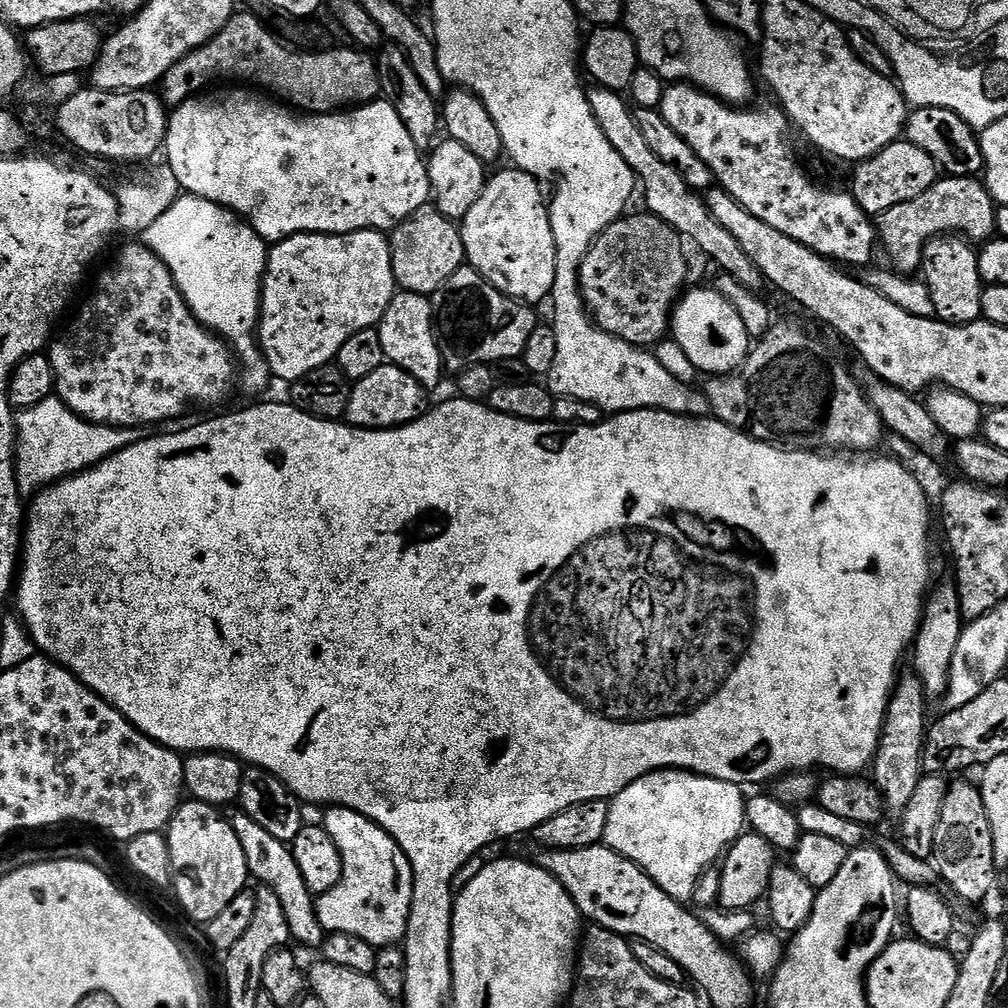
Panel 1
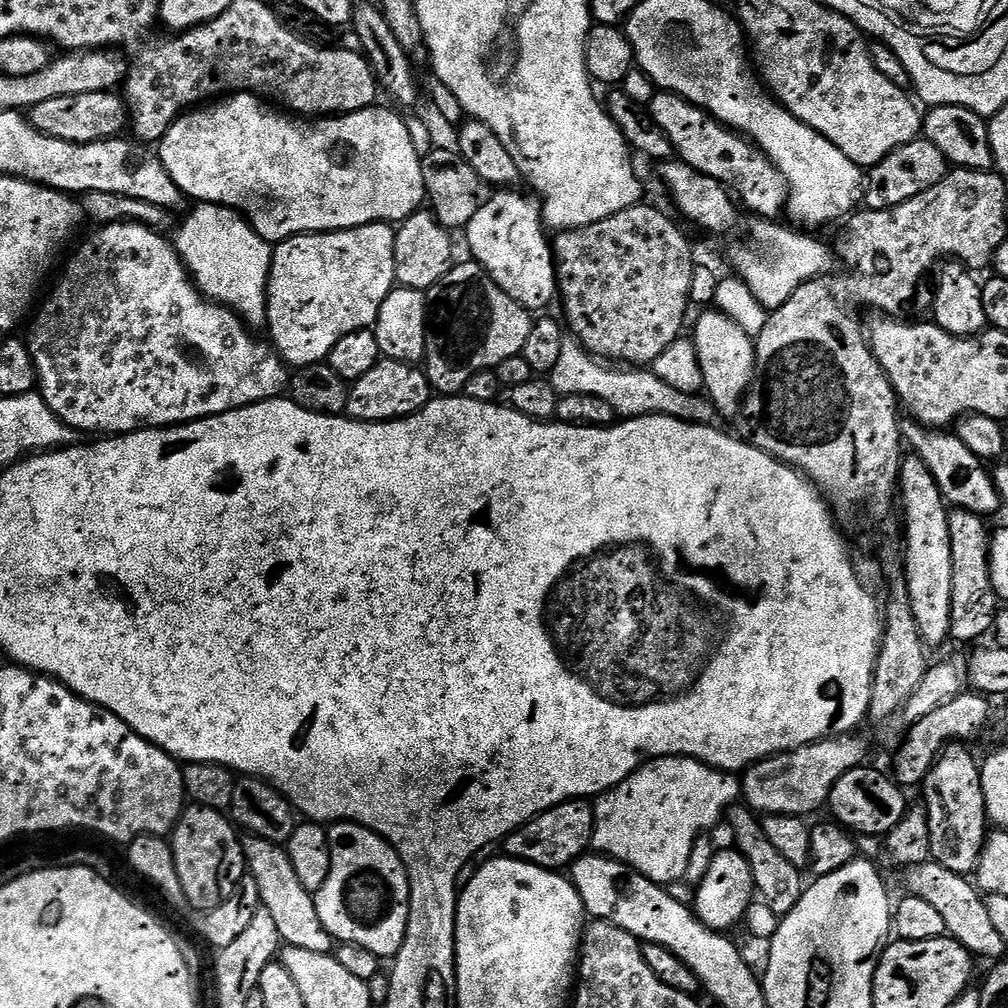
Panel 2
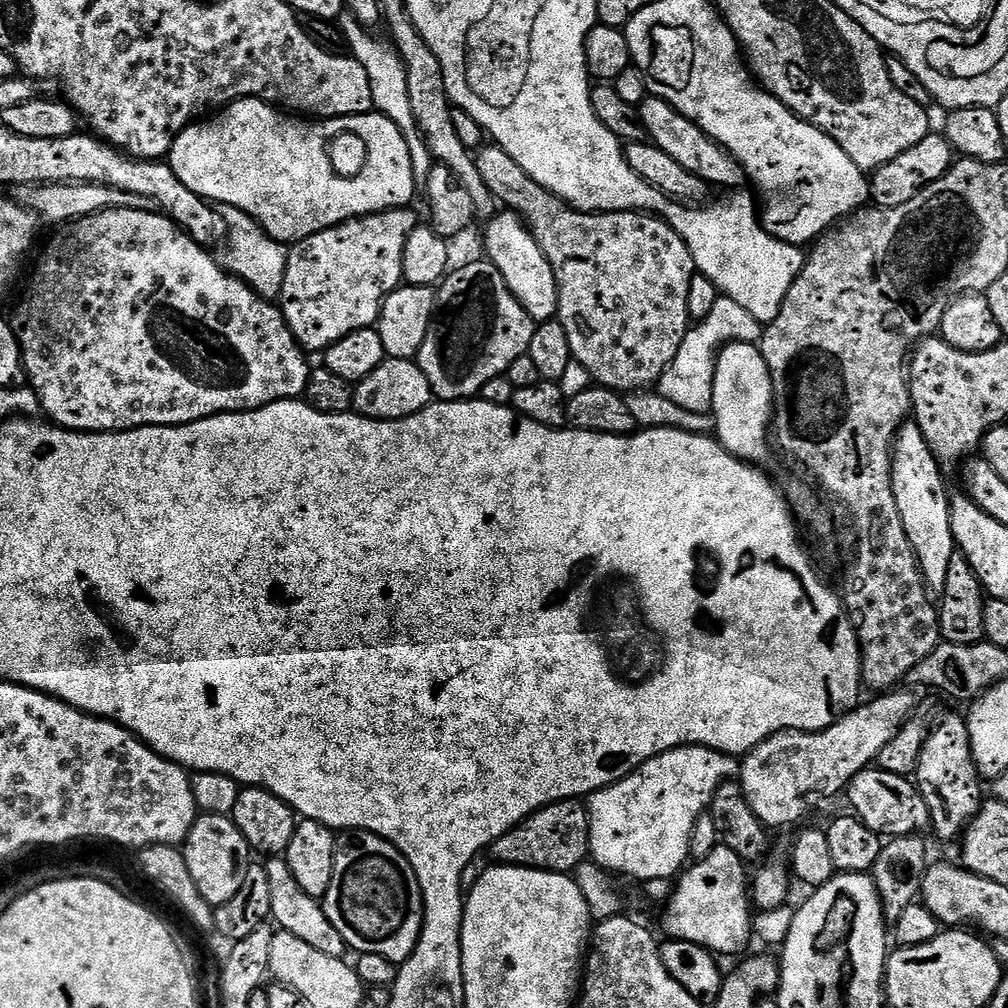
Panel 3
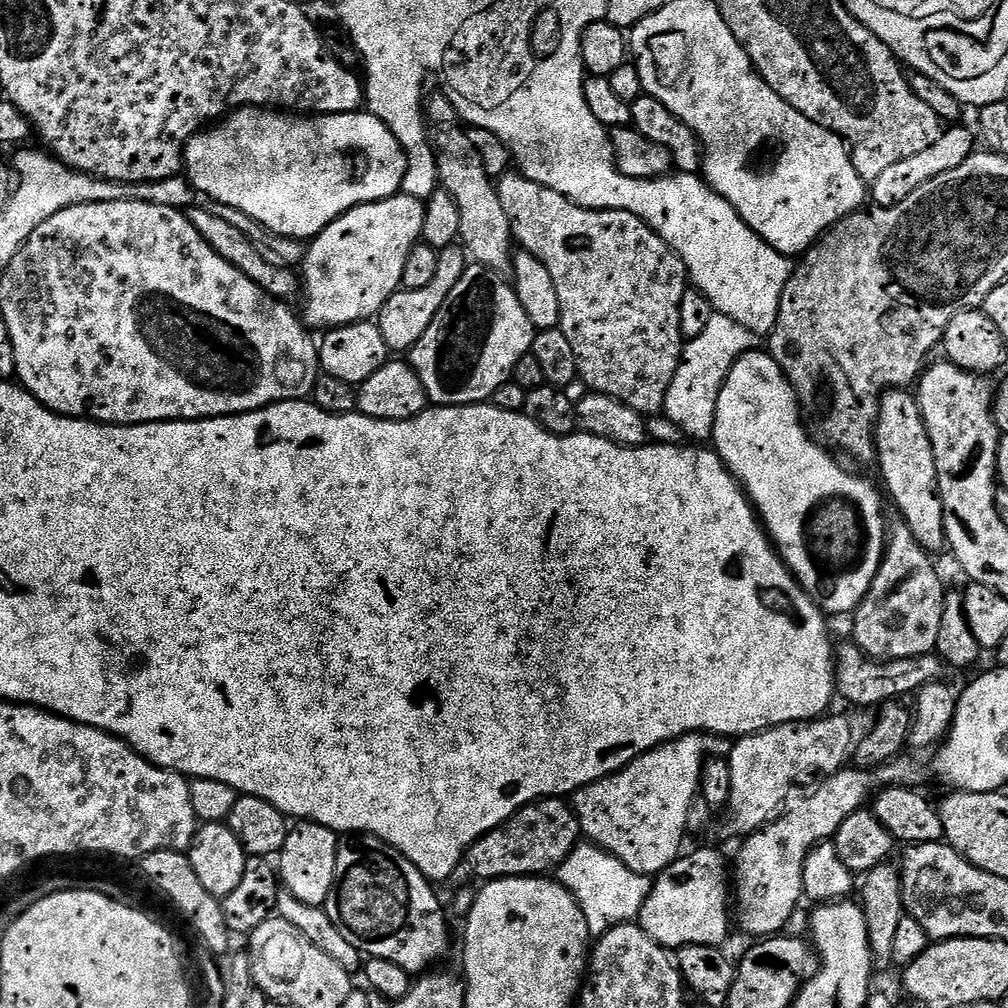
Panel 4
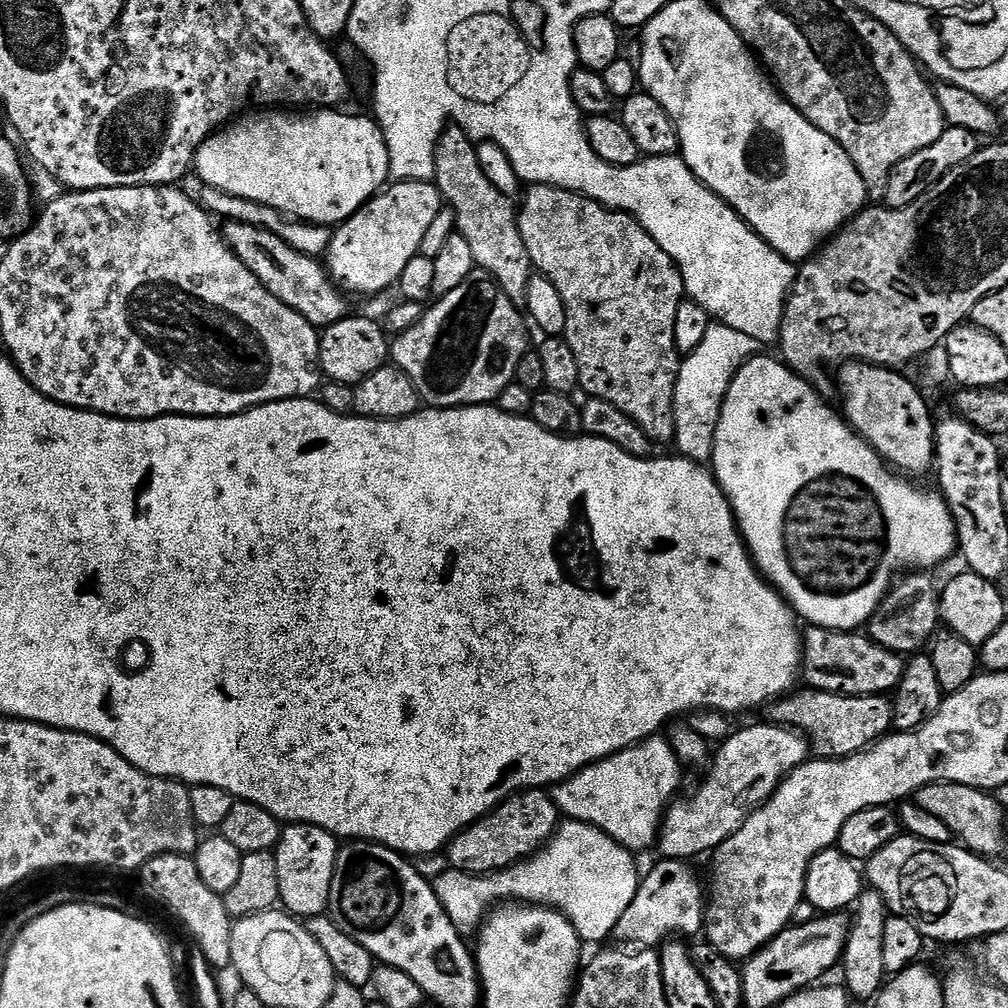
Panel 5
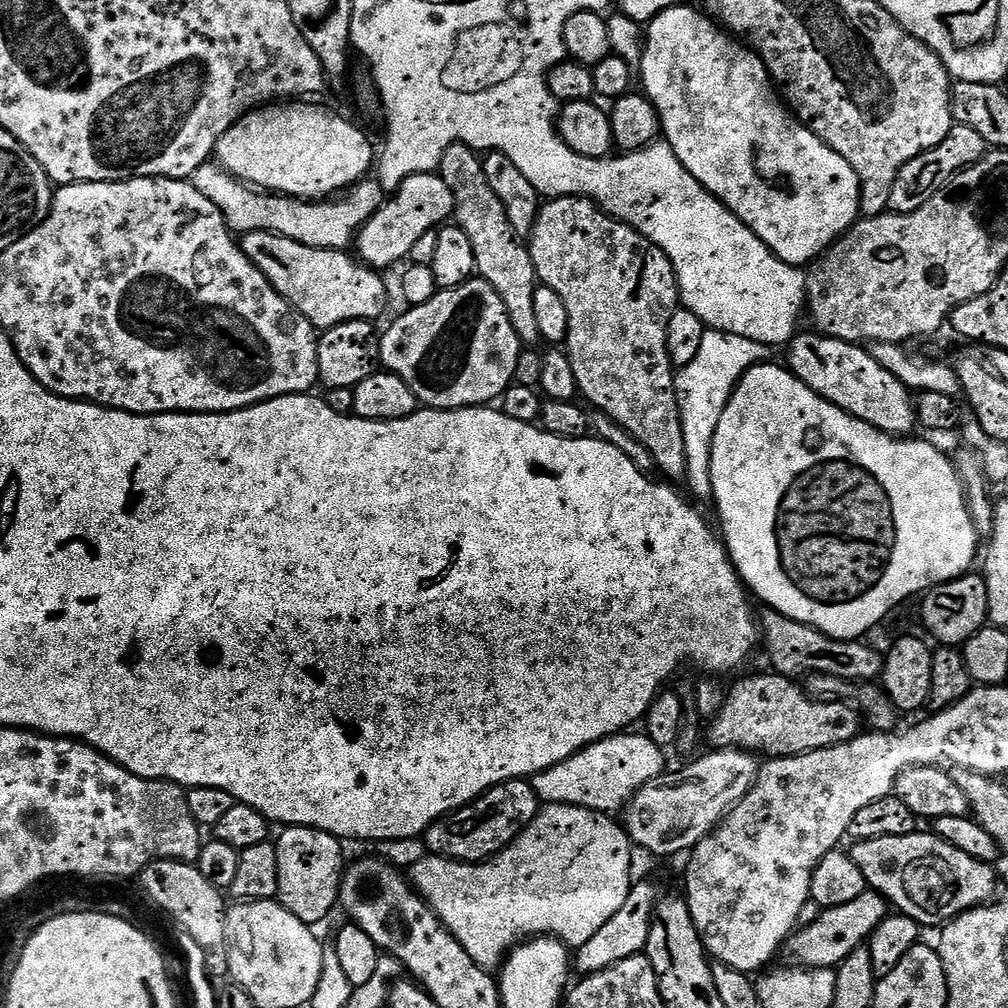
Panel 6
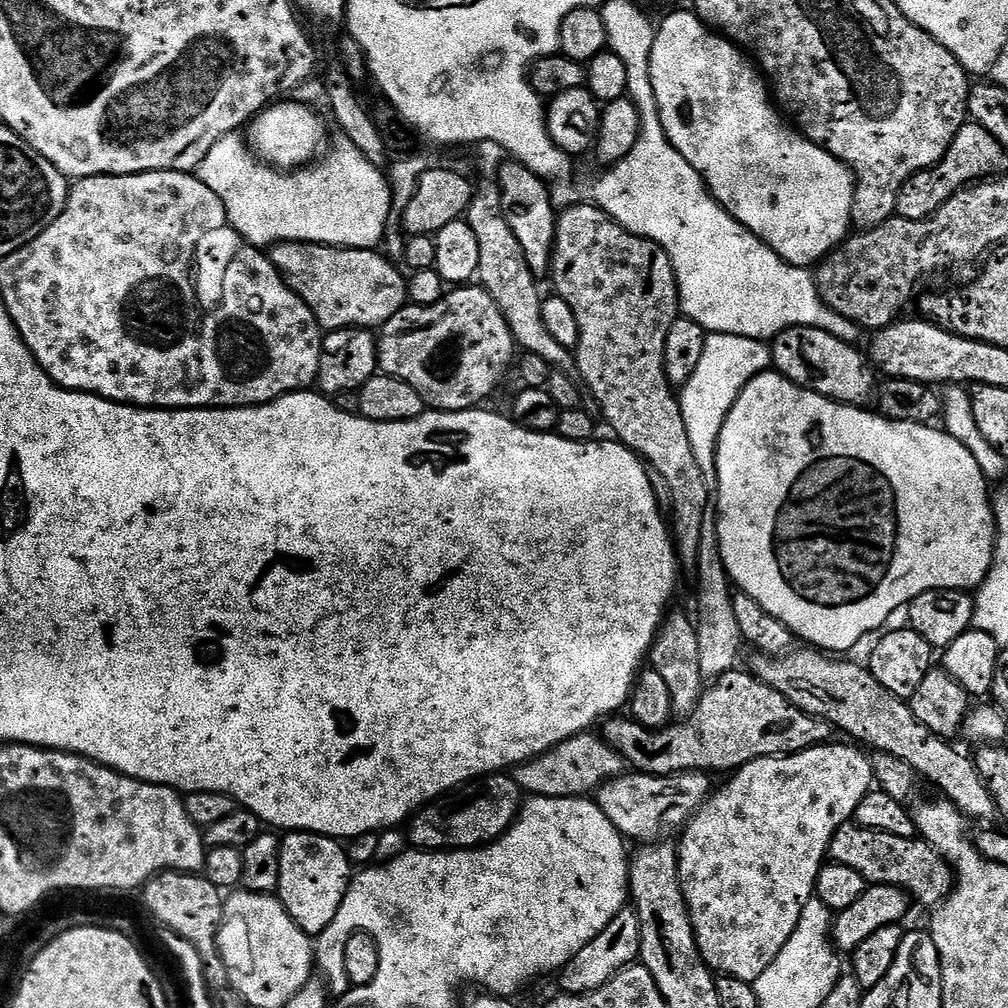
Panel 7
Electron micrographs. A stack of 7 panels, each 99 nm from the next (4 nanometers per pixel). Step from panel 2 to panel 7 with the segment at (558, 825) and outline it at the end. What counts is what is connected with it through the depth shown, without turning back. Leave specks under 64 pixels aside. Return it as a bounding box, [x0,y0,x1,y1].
[407,774,522,852]

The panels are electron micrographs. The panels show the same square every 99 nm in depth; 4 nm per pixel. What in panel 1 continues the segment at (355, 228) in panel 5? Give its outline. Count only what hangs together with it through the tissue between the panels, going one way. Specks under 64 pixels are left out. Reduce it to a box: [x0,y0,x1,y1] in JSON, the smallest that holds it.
[258,231,397,382]

